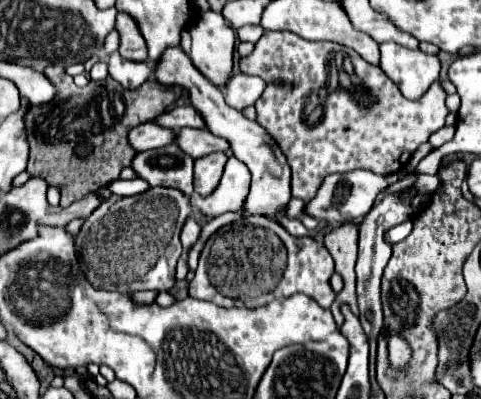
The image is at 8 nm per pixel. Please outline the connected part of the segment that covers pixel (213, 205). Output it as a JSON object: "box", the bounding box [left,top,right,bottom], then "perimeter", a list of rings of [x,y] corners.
{"box":[191,157,251,219],"perimeter":[[[229,157],[219,187],[207,197],[193,195],[191,207],[199,209],[209,219],[223,215],[227,211],[239,211],[247,199],[249,181],[251,181],[251,175],[245,163],[241,163],[235,157]]]}

